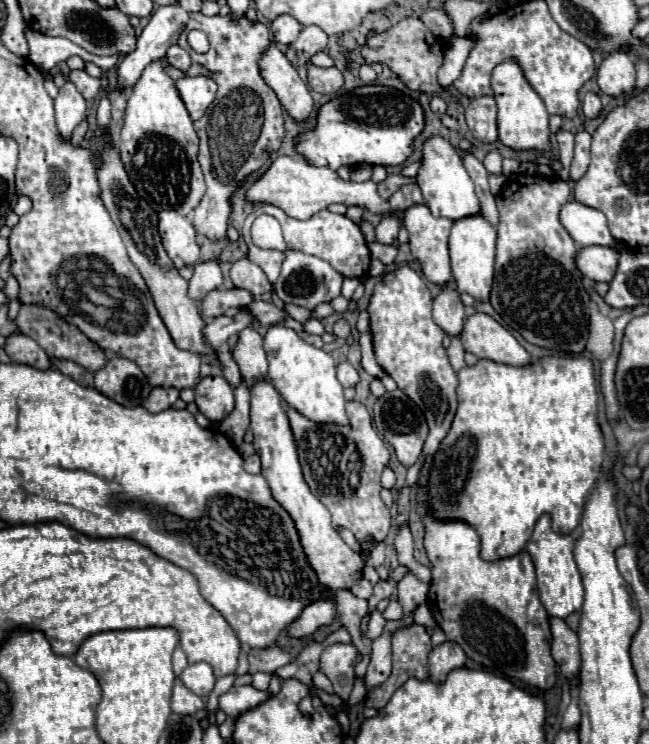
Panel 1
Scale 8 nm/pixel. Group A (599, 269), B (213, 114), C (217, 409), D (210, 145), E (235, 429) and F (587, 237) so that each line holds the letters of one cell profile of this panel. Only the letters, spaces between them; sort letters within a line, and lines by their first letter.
A
B D
C
E
F

